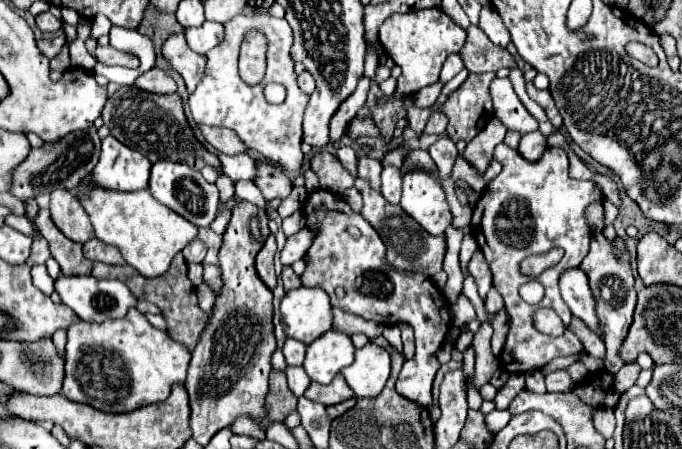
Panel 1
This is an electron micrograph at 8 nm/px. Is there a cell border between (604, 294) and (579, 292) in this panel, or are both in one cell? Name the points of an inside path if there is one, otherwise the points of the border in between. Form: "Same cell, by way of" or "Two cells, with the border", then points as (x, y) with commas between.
Two cells, with the border (579, 268), (581, 268), (587, 274), (589, 287), (591, 288), (593, 295), (595, 296), (596, 310), (601, 322), (601, 330), (604, 335), (604, 340)

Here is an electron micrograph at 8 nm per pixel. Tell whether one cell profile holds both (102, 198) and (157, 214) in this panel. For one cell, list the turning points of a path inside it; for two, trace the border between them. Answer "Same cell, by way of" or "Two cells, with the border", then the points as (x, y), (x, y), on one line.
Same cell, by way of (130, 202)

